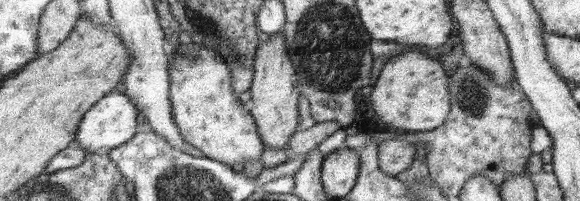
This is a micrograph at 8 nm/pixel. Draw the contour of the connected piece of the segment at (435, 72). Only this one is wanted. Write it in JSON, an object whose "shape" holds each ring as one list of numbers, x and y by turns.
{"shape":[[409,51,389,61,379,75,370,100,379,121,385,126,414,133,444,126,452,107,445,67,419,51]]}

